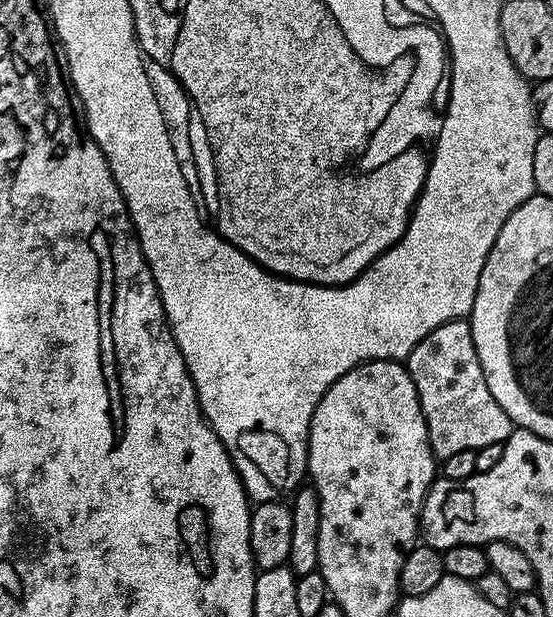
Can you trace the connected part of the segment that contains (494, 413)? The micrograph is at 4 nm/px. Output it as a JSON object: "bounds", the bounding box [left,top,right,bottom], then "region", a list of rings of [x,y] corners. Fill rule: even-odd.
{"bounds":[406,319,514,462],"region":[[[467,319],[447,320],[442,326],[433,328],[432,332],[426,334],[422,342],[418,342],[414,350],[408,354],[406,367],[418,390],[428,441],[437,461],[443,462],[462,450],[477,453],[486,446],[503,444],[514,431],[512,419],[508,417],[506,410],[502,410],[502,406],[498,406],[494,394],[490,394],[490,386],[486,386],[486,374],[482,370],[482,362],[478,362],[472,325]]]}

